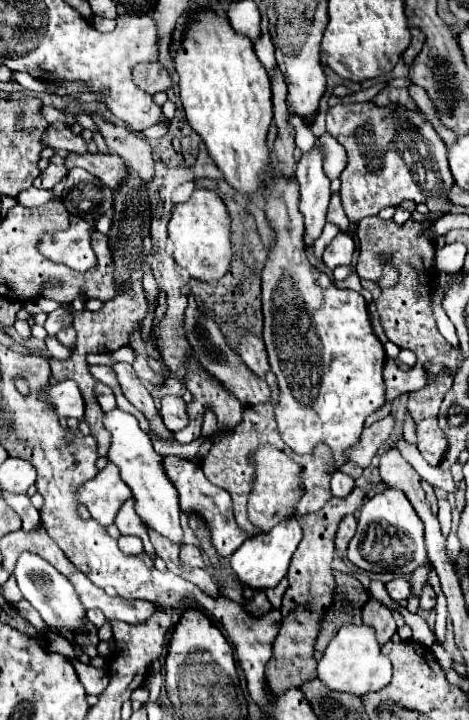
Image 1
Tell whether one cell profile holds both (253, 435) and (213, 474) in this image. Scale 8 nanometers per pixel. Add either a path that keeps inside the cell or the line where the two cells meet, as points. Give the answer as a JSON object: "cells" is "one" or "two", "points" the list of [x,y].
{"cells":"one","points":[[234,458]]}

